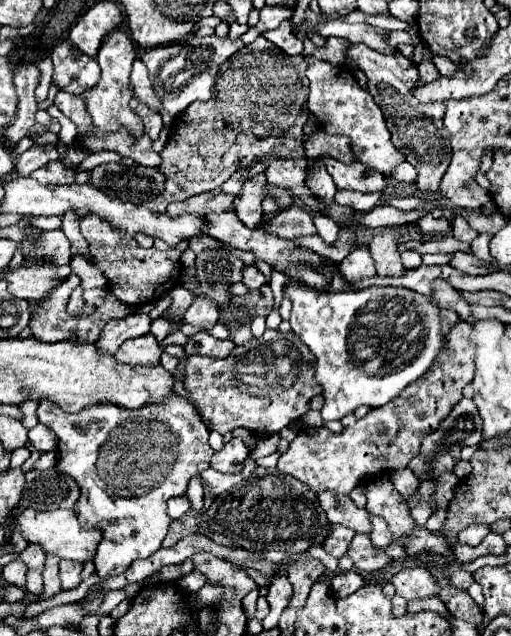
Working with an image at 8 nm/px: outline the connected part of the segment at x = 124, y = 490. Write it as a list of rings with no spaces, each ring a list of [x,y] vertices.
[[[179,394],[139,410],[101,404],[79,414],[67,414],[55,402],[41,400],[37,418],[57,434],[55,468],[71,476],[81,490],[73,506],[79,522],[87,530],[91,526],[103,530],[93,558],[95,572],[101,578],[121,574],[133,560],[147,558],[161,548],[171,524],[165,512],[167,500],[183,496],[191,476],[207,470],[213,456],[205,422]]]

